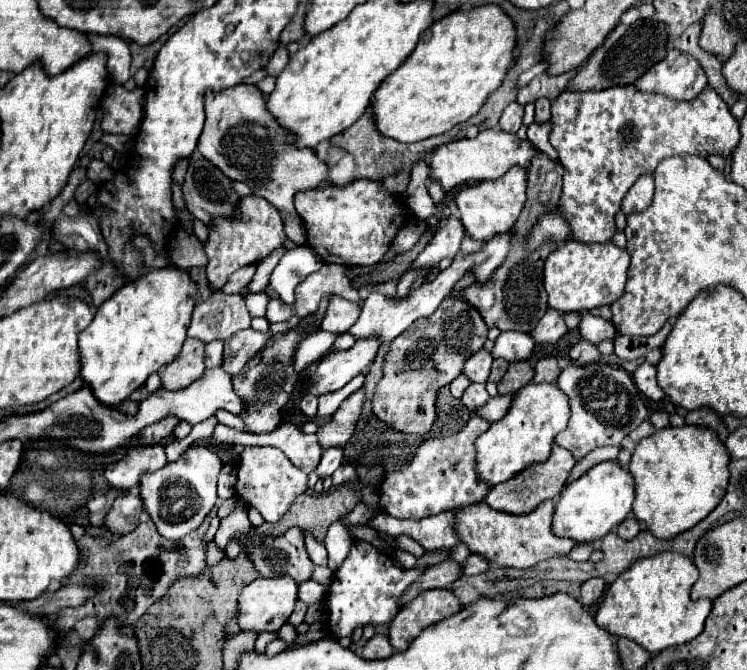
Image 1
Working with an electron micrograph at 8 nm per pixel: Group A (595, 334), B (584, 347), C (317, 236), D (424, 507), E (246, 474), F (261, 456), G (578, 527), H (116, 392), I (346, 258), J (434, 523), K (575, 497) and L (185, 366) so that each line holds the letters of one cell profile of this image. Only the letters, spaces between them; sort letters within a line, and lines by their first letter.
A
B
C I
D
E F
G K
H
J
L

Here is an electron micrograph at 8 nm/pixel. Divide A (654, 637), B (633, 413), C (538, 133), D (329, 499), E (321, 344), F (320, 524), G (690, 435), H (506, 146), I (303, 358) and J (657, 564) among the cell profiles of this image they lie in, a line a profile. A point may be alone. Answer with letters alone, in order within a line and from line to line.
A J
B
C
D F
E I
G
H

